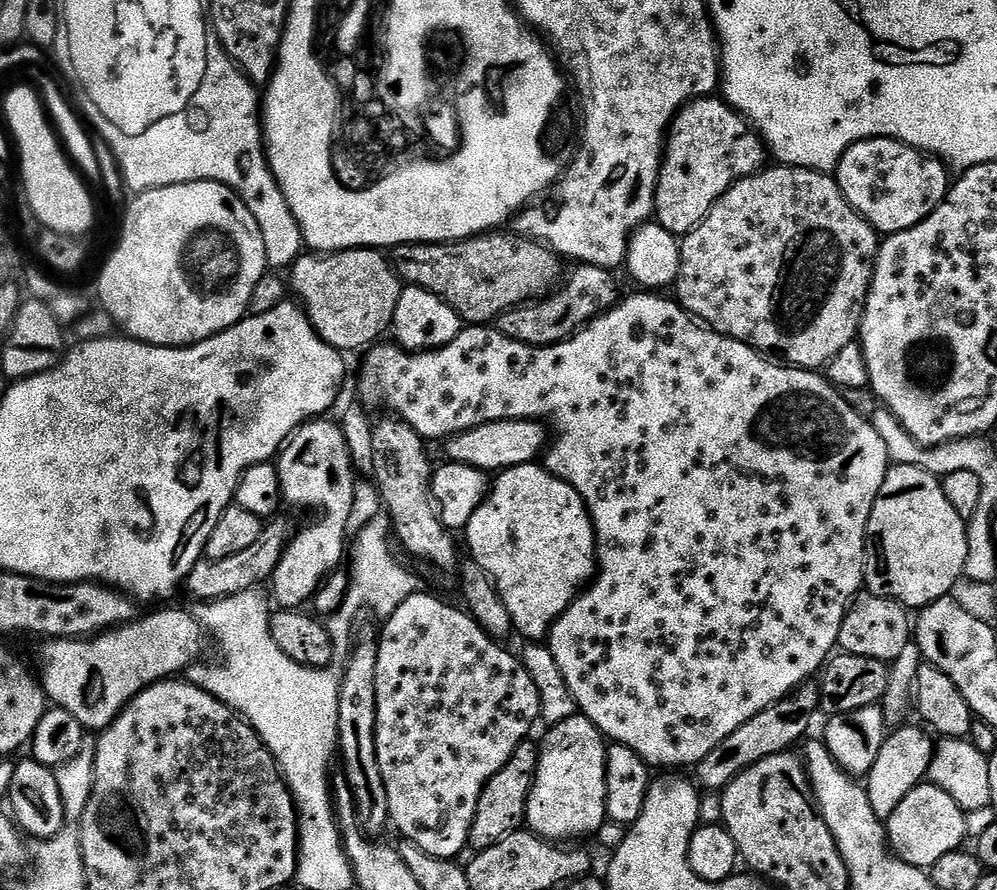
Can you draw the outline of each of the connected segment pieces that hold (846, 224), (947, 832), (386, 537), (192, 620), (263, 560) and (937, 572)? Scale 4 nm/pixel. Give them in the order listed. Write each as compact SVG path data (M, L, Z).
M765 167L755 172L753 176L734 181L726 190L726 194L722 194L722 198L714 202L710 214L706 214L704 221L680 240L680 273L674 285L676 291L674 296L689 316L703 322L713 332L721 332L732 340L748 344L761 354L781 352L784 355L782 360L785 365L805 370L820 370L828 365L844 346L857 339L860 320L864 317L864 307L868 301L868 291L872 285L876 255L880 253L882 240L876 229L870 226L870 222L863 220L849 206L835 175L815 172L809 168L775 167Z
M930 782L906 794L886 822L886 840L893 853L907 864L925 870L931 869L942 854L957 851L967 836L966 813L960 809L958 802L954 802L954 798L950 798L950 794L946 794L946 790L938 790Z
M387 515L376 516L360 533L356 536L356 545L350 548L350 575L348 577L348 593L338 611L327 617L326 623L328 633L332 639L332 645L336 651L336 656L347 657L352 651L354 643L354 628L352 623L356 620L359 612L364 612L369 608L374 615L379 618L387 618L410 598L412 593L417 591L418 584L412 577L412 572L396 557L394 546L394 533L392 525L389 524Z
M164 608L161 612L156 612L153 616L141 615L139 618L132 621L131 624L121 624L114 628L109 628L106 632L101 632L91 638L81 638L78 640L54 640L51 638L45 639L44 644L40 648L40 672L38 671L38 679L41 688L44 689L44 695L55 707L66 710L70 714L74 714L74 718L78 718L78 722L86 730L94 730L93 733L99 734L108 728L114 722L114 718L123 710L130 701L142 690L146 690L152 684L158 683L160 680L176 678L185 670L192 667L201 659L200 656L204 652L204 640L206 641L206 633L197 622L195 615L191 611L183 612L180 608Z
M272 518L265 523L258 542L253 542L247 550L238 554L230 554L230 558L218 558L209 560L201 558L190 570L186 581L186 589L193 596L193 601L221 600L230 594L238 594L242 590L260 588L271 581L274 570L282 558L282 554L288 549L288 542L294 535L294 527L288 520Z
M892 464L882 482L879 498L870 510L868 543L864 561L864 584L867 591L890 598L909 610L919 610L949 595L956 583L961 583L966 566L968 526L946 499L941 477L918 466Z

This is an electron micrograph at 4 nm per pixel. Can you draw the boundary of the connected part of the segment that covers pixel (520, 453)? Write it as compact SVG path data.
M488 420L482 426L472 428L470 431L459 432L457 436L449 436L446 441L448 447L447 459L454 464L474 466L478 470L489 474L499 474L514 466L531 464L537 459L536 455L545 451L550 440L549 429L539 420Z

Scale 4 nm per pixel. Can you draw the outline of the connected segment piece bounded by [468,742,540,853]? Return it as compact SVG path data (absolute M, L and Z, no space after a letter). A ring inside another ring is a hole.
M535 743L520 744L518 750L510 754L510 762L506 762L506 766L502 766L502 770L498 770L498 774L494 774L490 782L486 782L482 798L478 798L478 810L474 814L474 822L468 835L468 848L473 853L490 850L490 846L502 842L502 838L506 838L510 833L521 831L528 814L530 790L538 774L539 757L540 749Z

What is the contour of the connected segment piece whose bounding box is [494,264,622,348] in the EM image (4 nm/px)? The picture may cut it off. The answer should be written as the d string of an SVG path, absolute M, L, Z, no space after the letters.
M576 264L573 269L551 294L500 313L494 321L496 331L506 334L506 338L514 338L514 342L532 344L535 348L549 348L552 344L569 340L573 334L587 328L590 321L597 320L620 303L620 284L609 269L589 264Z

